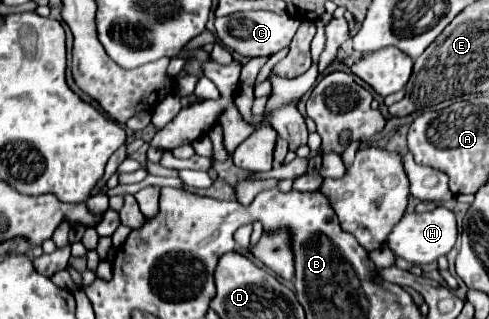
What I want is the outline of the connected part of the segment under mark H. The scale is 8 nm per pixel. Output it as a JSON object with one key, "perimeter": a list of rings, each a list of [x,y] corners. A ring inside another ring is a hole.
{"perimeter":[[[437,207],[429,213],[405,213],[397,225],[393,225],[389,237],[387,237],[387,247],[397,255],[403,257],[409,263],[419,263],[427,265],[437,261],[441,255],[447,255],[451,247],[455,245],[457,239],[457,225],[455,225],[455,215],[445,209]]]}

